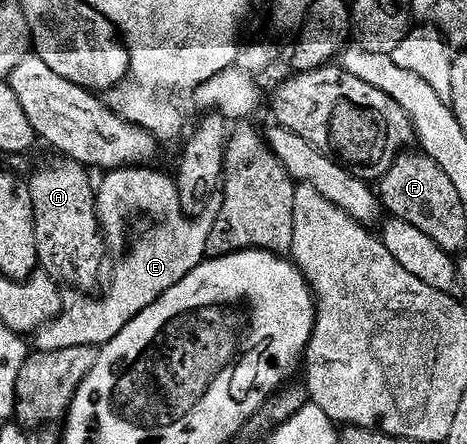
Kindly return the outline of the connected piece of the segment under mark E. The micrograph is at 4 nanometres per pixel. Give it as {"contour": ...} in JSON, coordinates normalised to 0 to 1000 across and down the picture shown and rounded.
{"contour":[[[261,376],[231,383],[206,423],[203,471],[227,545],[259,556],[268,547],[270,495],[281,486],[323,484],[343,500],[319,514],[289,547],[246,610],[242,637],[225,669],[193,673],[193,662],[165,651],[141,653],[133,696],[113,725],[86,736],[73,757],[73,784],[113,793],[158,779],[216,782],[251,759],[296,705],[379,642],[443,579],[448,529],[465,482],[473,480],[480,439],[473,430],[448,444],[439,464],[415,486],[394,480],[385,435],[373,401],[328,383],[328,376]]]}

